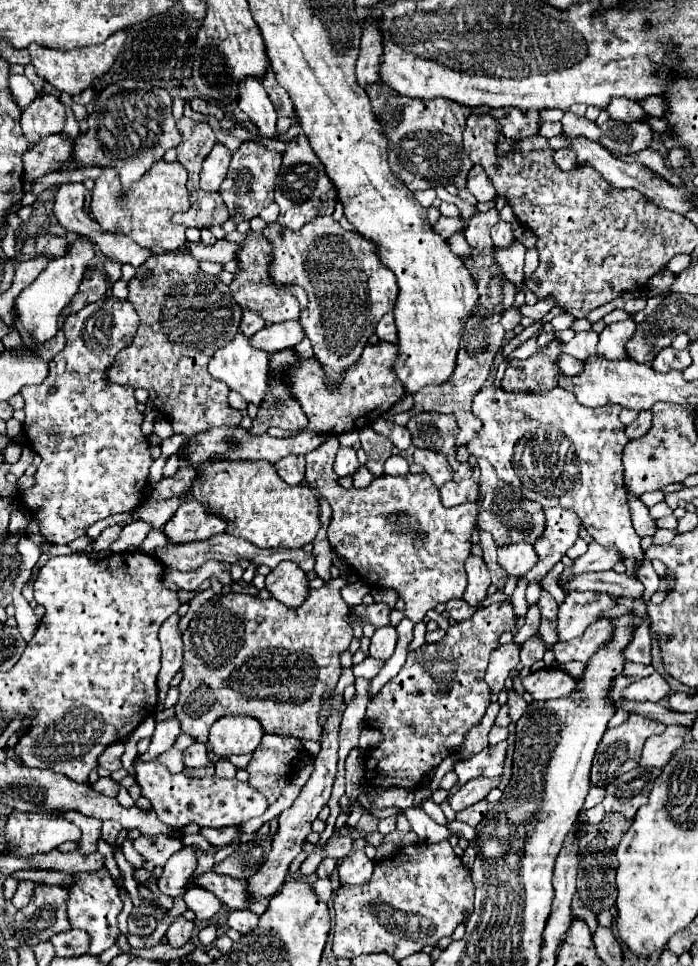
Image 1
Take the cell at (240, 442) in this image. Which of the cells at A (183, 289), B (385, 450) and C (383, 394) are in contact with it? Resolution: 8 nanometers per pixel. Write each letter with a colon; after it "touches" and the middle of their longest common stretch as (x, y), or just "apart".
A: touches (209, 428)
B: apart
C: touches (317, 433)

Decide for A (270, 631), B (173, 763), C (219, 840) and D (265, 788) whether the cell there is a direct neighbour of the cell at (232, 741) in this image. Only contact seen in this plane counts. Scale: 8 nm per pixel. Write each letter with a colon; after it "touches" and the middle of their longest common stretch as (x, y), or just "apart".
A: touches (240, 714)
B: apart
C: apart
D: touches (259, 743)

